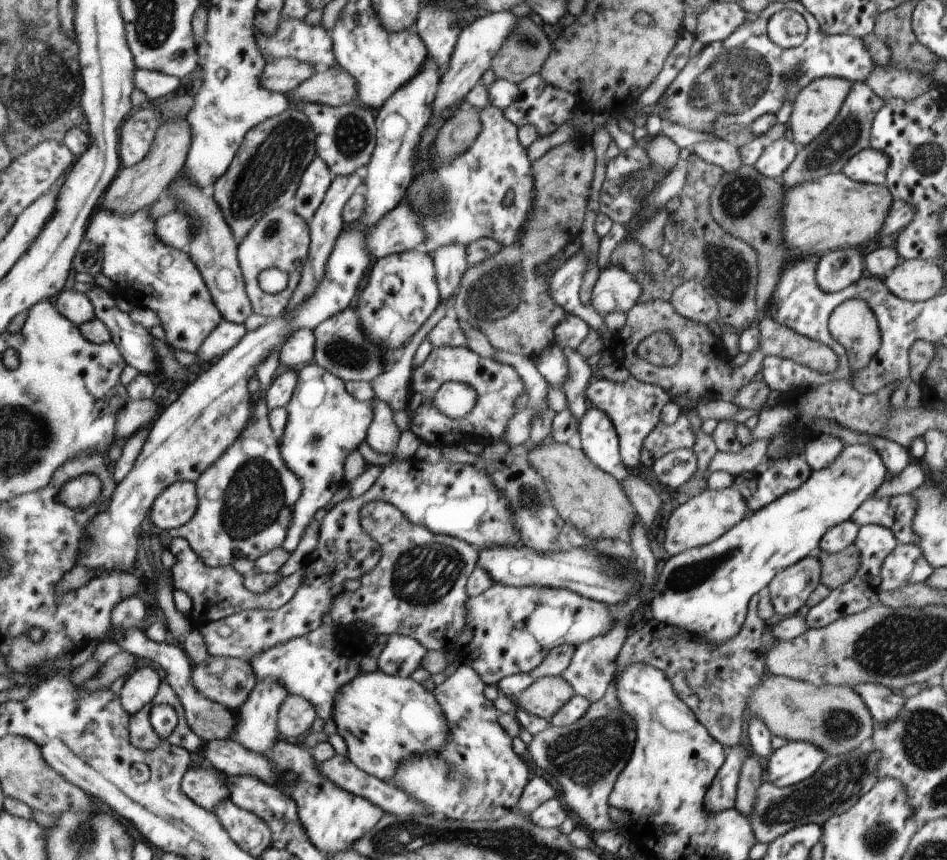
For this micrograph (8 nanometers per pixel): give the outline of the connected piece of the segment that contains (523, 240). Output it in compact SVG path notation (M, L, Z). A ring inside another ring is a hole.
M579 134L570 142L559 144L534 160L535 209L532 209L532 216L528 217L524 225L523 235L513 245L501 247L492 258L467 268L461 284L453 294L453 307L462 327L479 330L493 349L535 358L553 343L555 326L565 318L565 310L555 305L550 296L549 278L554 271L537 274L537 268L560 253L573 239L579 238L579 232L582 232L586 209L593 194L593 168L595 164L600 164L600 157L595 156L591 140L591 135Z

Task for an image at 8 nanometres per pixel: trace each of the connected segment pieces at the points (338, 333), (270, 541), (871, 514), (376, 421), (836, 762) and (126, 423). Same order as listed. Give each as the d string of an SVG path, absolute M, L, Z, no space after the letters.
M347 308L344 312L325 320L313 332L316 337L315 363L339 379L371 383L385 371L382 350L377 343L370 342L364 336L357 309Z
M280 347L275 353L272 353L256 373L262 383L262 394L255 401L254 420L250 421L247 431L240 440L236 440L234 447L218 463L213 464L211 469L208 469L196 483L199 500L196 516L183 527L175 530L162 530L158 536L160 543L165 542L167 538L185 538L193 551L209 567L231 567L232 560L241 557L256 562L286 543L288 532L294 523L294 511L298 501L302 499L304 487L298 475L286 466L286 461L282 456L281 442L275 437L270 424L271 410L266 404L266 393L276 380L277 368L282 363L280 360L282 348Z
M907 494L889 497L871 497L851 514L855 525L882 525L890 530L898 543L918 545L912 532L911 522L916 510L916 501Z
M373 398L374 417L367 432L367 445L373 453L391 455L396 450L400 430L393 423L392 411L387 404Z
M867 749L862 751L850 751L840 756L825 756L823 762L808 778L803 781L798 781L792 786L778 788L768 781L763 780L758 790L755 792L755 801L753 811L750 812L747 820L750 828L755 836L756 842L768 844L780 835L791 831L793 828L808 824L816 823L823 825L831 816L842 814L847 811L853 804L858 802L858 799L869 791L875 784L875 770L878 766L878 760L882 759L878 753L870 752Z
M130 400L119 414L117 437L131 439L155 421L157 402L155 400Z

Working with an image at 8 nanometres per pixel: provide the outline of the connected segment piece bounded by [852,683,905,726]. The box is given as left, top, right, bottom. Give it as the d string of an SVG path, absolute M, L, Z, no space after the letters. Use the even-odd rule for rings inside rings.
M858 683L852 686L852 690L865 702L876 723L883 726L898 714L905 700L891 689L876 683Z

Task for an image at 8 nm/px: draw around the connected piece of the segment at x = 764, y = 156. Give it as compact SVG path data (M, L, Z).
M784 138L772 143L766 142L753 168L759 175L779 181L792 164L795 150L797 148L793 146L793 143Z

